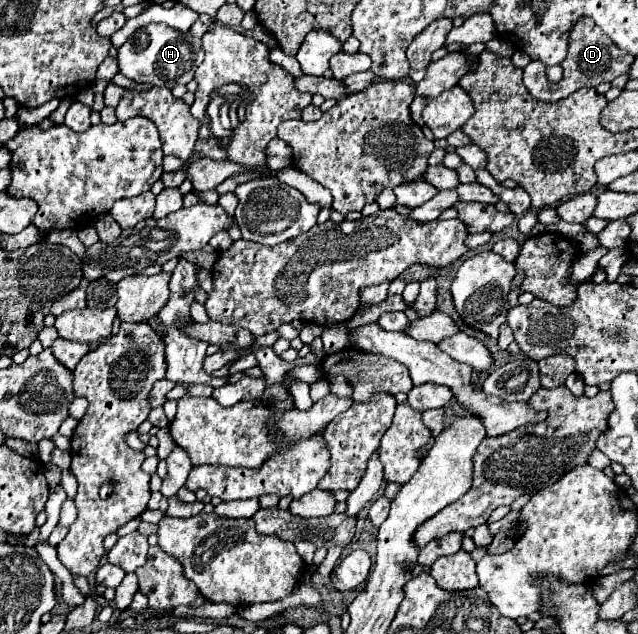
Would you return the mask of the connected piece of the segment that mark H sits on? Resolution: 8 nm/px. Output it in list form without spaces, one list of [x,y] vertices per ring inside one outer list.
[[[150,23],[146,27],[140,27],[118,49],[118,69],[124,77],[132,79],[134,83],[150,83],[168,89],[176,85],[188,85],[194,79],[196,67],[202,61],[204,61],[204,51],[200,39],[192,37],[190,33],[180,33],[162,23]]]

